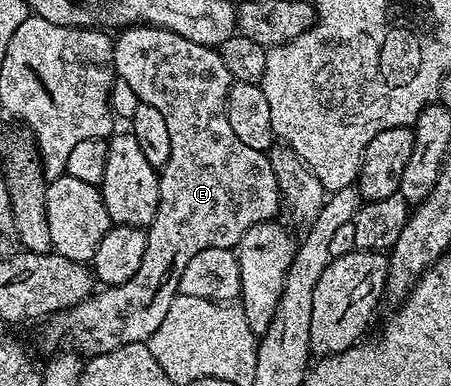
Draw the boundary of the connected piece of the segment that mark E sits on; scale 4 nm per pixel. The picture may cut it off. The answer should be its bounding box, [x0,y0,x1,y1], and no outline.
[43,26,282,356]

